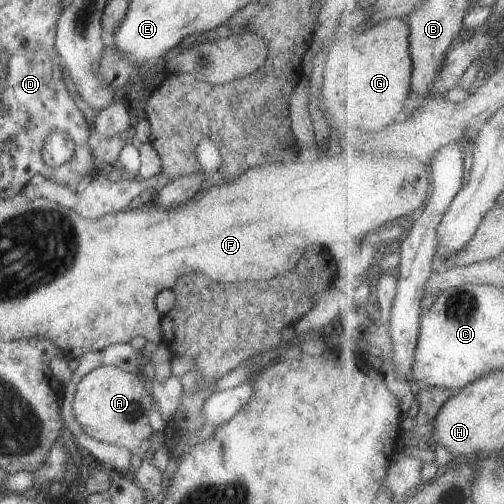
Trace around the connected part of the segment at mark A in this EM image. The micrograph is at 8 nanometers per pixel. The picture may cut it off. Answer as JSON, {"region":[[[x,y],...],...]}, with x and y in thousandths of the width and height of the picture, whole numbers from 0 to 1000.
{"region":[[[196,724],[179,738],[169,742],[163,752],[151,762],[149,774],[143,774],[147,792],[143,794],[143,815],[149,833],[165,851],[165,857],[183,871],[204,875],[216,881],[226,881],[238,887],[254,889],[258,895],[270,889],[294,871],[304,853],[296,843],[296,817],[306,806],[310,810],[304,788],[296,776],[298,770],[288,770],[286,758],[272,746],[270,740],[254,740],[224,724]]]}

